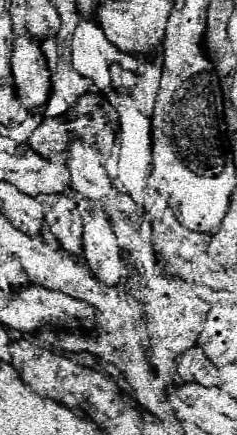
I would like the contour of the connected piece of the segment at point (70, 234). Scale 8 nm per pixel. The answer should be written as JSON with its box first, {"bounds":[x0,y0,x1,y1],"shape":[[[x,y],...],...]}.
{"bounds":[43,195,83,253],"shape":[[[59,195],[55,205],[43,203],[45,227],[57,237],[59,245],[67,253],[79,253],[83,221],[75,211],[75,201],[69,195]]]}

